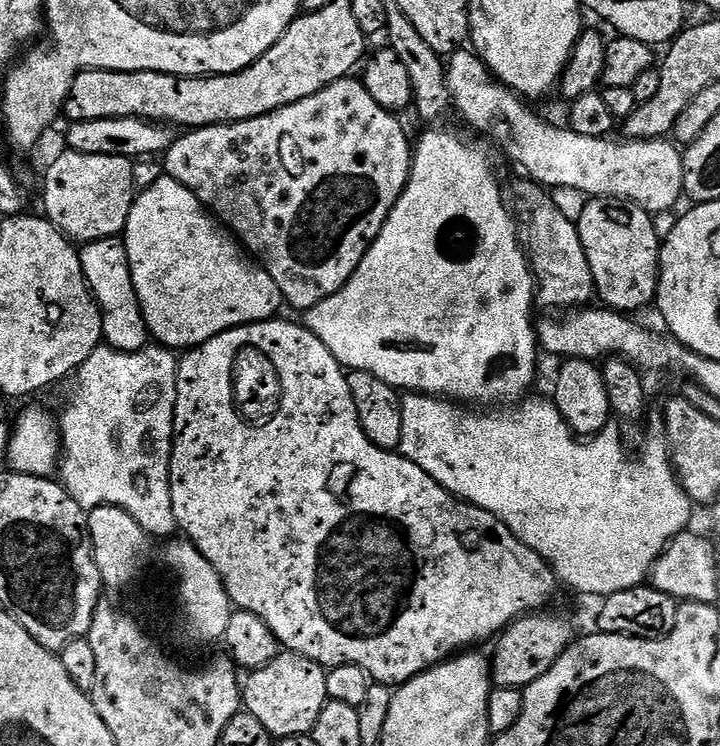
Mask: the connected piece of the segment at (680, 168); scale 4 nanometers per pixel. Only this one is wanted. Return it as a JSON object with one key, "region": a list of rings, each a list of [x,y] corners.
{"region":[[[464,46],[457,48],[447,57],[446,82],[452,95],[452,105],[455,111],[458,110],[464,115],[465,122],[480,132],[492,134],[496,139],[502,140],[509,158],[522,171],[529,172],[532,175],[529,177],[541,186],[547,186],[549,189],[573,188],[576,192],[585,192],[585,197],[588,198],[613,196],[619,200],[634,202],[653,214],[671,213],[680,196],[682,200],[685,195],[684,157],[681,149],[671,139],[586,138],[567,126],[555,128],[554,125],[547,124],[542,117],[535,116],[521,97],[493,76],[490,69],[485,66],[484,60],[477,56],[475,51]]]}

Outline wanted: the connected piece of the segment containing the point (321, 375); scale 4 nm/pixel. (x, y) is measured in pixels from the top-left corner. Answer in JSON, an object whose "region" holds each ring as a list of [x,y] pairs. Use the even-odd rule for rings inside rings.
{"region":[[[280,319],[259,320],[257,324],[243,324],[237,328],[226,330],[222,334],[210,338],[206,343],[197,344],[195,348],[185,351],[176,369],[176,434],[172,442],[172,457],[168,467],[174,518],[177,529],[203,554],[206,562],[210,562],[210,566],[214,566],[214,570],[218,570],[224,583],[224,589],[228,591],[228,597],[232,599],[233,605],[241,612],[249,612],[262,618],[262,622],[266,622],[266,626],[270,626],[281,649],[297,652],[300,656],[305,656],[324,665],[325,669],[337,668],[343,664],[362,666],[362,670],[366,670],[375,683],[399,686],[408,680],[413,680],[415,676],[421,676],[429,668],[443,664],[445,660],[457,655],[461,650],[480,646],[483,640],[490,639],[489,641],[491,641],[493,637],[503,632],[512,621],[518,620],[522,616],[539,613],[543,609],[540,608],[543,604],[550,603],[552,595],[555,594],[556,588],[558,589],[556,574],[550,565],[534,550],[530,550],[530,546],[526,546],[523,540],[519,540],[494,514],[469,504],[467,500],[461,500],[458,496],[453,496],[438,482],[434,482],[434,478],[430,478],[430,474],[426,474],[426,470],[422,470],[422,466],[410,462],[406,457],[400,455],[399,451],[387,452],[374,446],[362,430],[358,410],[354,406],[354,398],[350,394],[348,377],[345,369],[334,358],[334,354],[330,354],[330,350],[326,350],[326,346],[322,346],[320,339],[309,328],[305,328],[303,323],[296,321],[295,324],[292,320]],[[228,400],[284,400],[284,412],[280,412],[280,416],[276,416],[276,424],[272,424],[272,428],[268,428],[268,432],[252,432],[252,428],[244,428],[244,424],[240,424],[240,420],[236,420],[236,416],[232,416],[232,404],[228,404]]]}

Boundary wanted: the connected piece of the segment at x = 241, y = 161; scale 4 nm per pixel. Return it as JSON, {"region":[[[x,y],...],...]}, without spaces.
{"region":[[[345,78],[318,90],[318,94],[310,94],[265,116],[237,120],[234,124],[211,124],[208,128],[194,128],[177,135],[167,152],[163,153],[163,175],[182,182],[186,190],[190,190],[200,199],[200,203],[255,257],[260,267],[268,271],[270,278],[274,278],[281,297],[287,303],[289,300],[299,310],[307,310],[342,290],[342,286],[352,277],[354,270],[358,270],[362,258],[378,238],[386,218],[394,210],[398,198],[408,184],[414,148],[410,140],[408,144],[408,136],[400,125],[400,119],[397,113],[387,112],[382,106],[378,106],[378,102],[374,102],[374,98],[370,98],[370,90],[366,90],[363,79]]]}

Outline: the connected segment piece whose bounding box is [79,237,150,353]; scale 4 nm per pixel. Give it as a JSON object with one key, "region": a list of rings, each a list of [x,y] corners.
{"region":[[[121,237],[98,239],[83,245],[79,249],[84,280],[91,289],[97,304],[100,306],[100,316],[103,318],[103,341],[116,352],[132,353],[147,347],[150,340],[148,324],[141,314],[137,292],[133,288],[132,271],[129,268],[129,254]]]}

